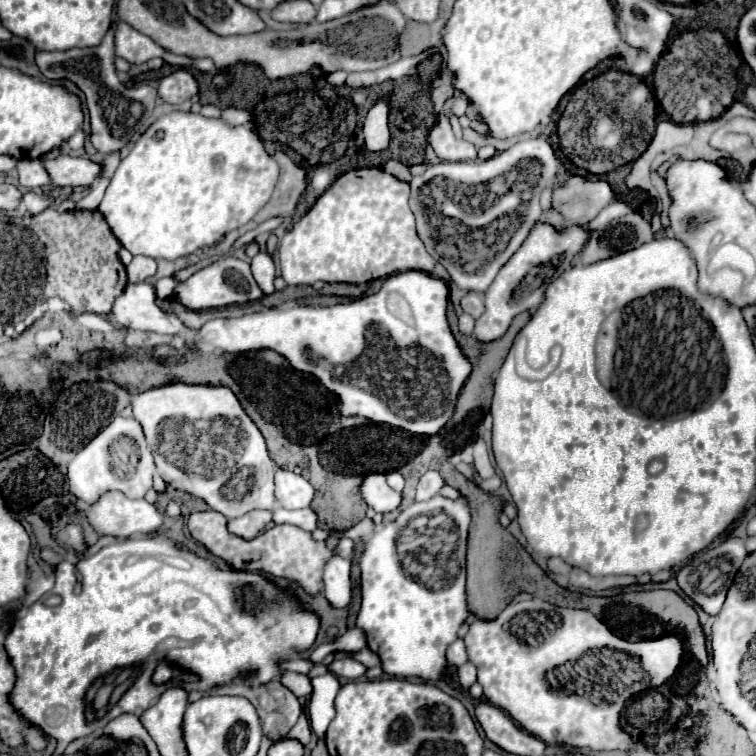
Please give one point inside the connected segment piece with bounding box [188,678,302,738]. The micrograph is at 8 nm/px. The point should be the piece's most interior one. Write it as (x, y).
(278, 708)

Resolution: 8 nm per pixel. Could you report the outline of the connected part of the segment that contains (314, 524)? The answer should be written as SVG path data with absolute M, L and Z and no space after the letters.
M276 508L274 510L274 522L288 522L288 524L296 524L302 530L316 530L318 528L318 514L312 508L304 508L304 510L286 510L286 508Z

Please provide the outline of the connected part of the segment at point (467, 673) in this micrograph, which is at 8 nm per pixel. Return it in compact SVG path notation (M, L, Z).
M466 662L462 664L458 670L456 670L456 678L460 682L462 688L470 688L474 682L476 682L476 666L472 662Z

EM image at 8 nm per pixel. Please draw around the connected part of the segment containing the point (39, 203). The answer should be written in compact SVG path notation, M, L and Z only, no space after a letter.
M26 192L22 194L22 204L28 208L30 214L38 214L42 212L44 208L48 208L52 202L52 198L44 196L44 194L38 194L38 192Z

